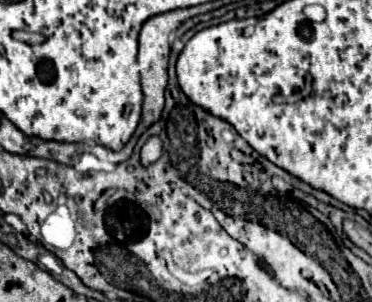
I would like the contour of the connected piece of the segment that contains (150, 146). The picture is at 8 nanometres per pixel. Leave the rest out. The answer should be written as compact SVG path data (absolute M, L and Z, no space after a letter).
M150 136L140 150L140 166L150 166L162 156L162 140L158 136Z

